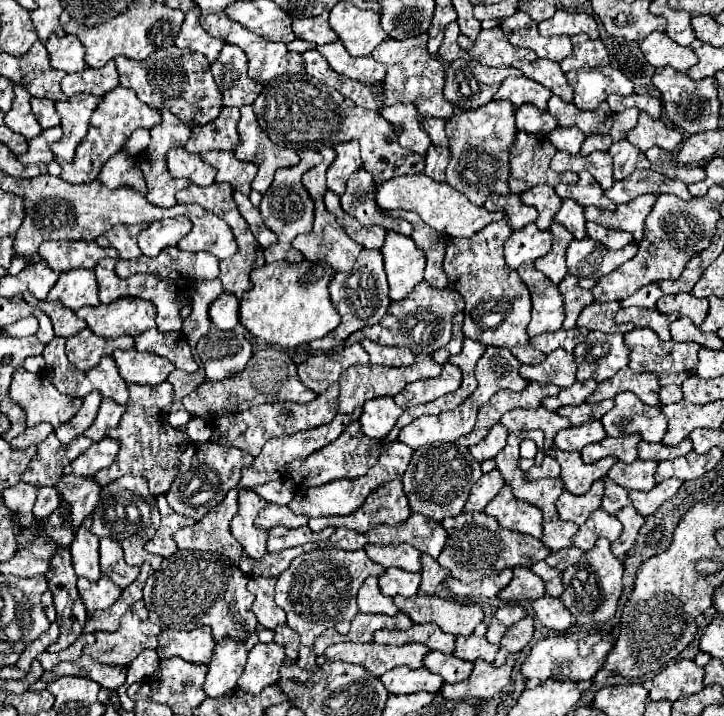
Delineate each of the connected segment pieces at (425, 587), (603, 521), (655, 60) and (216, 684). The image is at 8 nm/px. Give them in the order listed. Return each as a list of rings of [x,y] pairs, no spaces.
[[[423,553],[421,555],[421,575],[423,575],[423,579],[421,579],[419,591],[423,595],[435,595],[437,585],[447,577],[447,569],[443,569],[433,557]]]
[[[597,509],[589,515],[589,519],[581,525],[577,535],[573,537],[573,545],[587,551],[595,543],[597,537],[605,537],[609,541],[615,541],[621,535],[621,525],[619,519],[605,513],[603,509]]]
[[[659,31],[651,33],[641,43],[641,51],[653,67],[675,67],[677,71],[689,71],[697,63],[697,55],[691,47],[681,47]]]
[[[231,637],[221,639],[209,663],[205,693],[209,697],[221,697],[227,691],[231,691],[245,669],[245,661],[247,661],[247,647],[243,639],[231,639]]]

